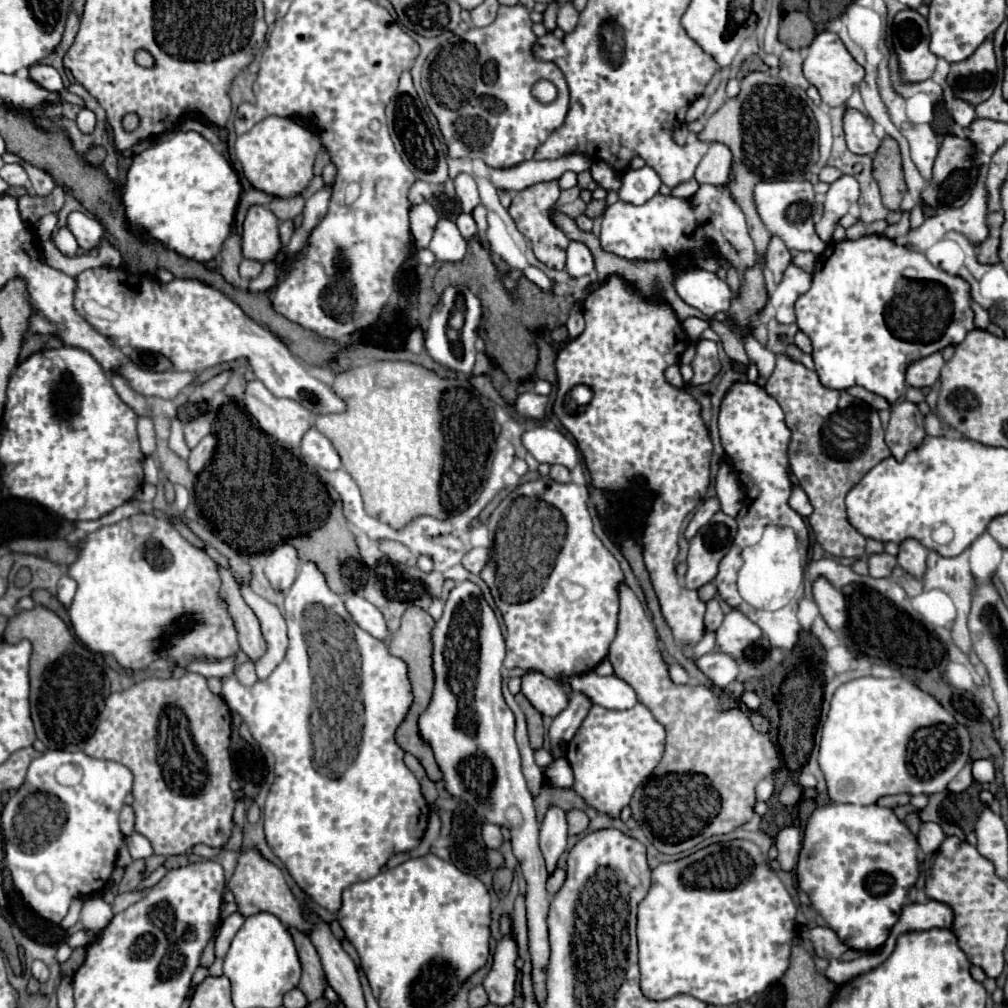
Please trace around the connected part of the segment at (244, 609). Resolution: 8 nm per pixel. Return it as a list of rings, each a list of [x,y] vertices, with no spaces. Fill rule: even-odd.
[[[218,565],[218,575],[220,575],[220,599],[226,603],[228,615],[234,621],[234,627],[238,631],[238,641],[240,647],[244,649],[244,653],[256,661],[258,657],[262,657],[266,653],[266,643],[264,637],[260,633],[260,623],[254,615],[254,611],[244,603],[238,585],[234,583],[232,575],[228,573],[228,569],[224,569],[222,565]]]

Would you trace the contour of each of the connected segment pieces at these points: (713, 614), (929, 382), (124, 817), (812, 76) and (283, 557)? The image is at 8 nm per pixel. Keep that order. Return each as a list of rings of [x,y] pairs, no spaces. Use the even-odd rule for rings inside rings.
[[[710,599],[706,603],[706,619],[704,619],[706,631],[716,631],[722,625],[722,619],[724,619],[724,613],[722,613],[720,605],[714,599]]]
[[[932,353],[916,363],[912,363],[906,371],[906,383],[910,387],[932,387],[936,379],[940,377],[940,371],[944,367],[944,359],[940,353]]]
[[[124,805],[120,813],[120,829],[124,835],[130,835],[134,831],[134,811],[130,805]]]
[[[830,31],[818,33],[816,39],[808,45],[802,67],[804,67],[804,77],[810,81],[810,85],[814,85],[818,89],[822,103],[826,103],[830,107],[844,105],[850,99],[852,91],[858,87],[858,83],[864,79],[862,65],[858,65],[854,61],[854,57],[848,53],[848,49],[840,41],[840,37]]]
[[[280,545],[274,553],[266,557],[266,567],[264,573],[270,581],[270,585],[276,591],[288,591],[292,583],[296,581],[296,573],[300,569],[300,559],[290,545]]]

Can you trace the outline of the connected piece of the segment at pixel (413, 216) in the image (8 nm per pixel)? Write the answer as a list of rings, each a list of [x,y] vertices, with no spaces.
[[[422,203],[422,205],[414,205],[410,211],[410,229],[412,229],[412,237],[418,249],[428,247],[434,227],[438,223],[438,213],[434,211],[434,207],[430,203]]]

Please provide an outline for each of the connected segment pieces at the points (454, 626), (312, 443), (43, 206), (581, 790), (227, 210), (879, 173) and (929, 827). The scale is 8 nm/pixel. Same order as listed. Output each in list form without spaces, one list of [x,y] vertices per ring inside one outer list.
[[[472,581],[456,583],[444,605],[442,617],[432,629],[432,669],[434,691],[432,701],[420,715],[418,727],[422,739],[432,747],[434,759],[442,771],[444,789],[452,797],[466,801],[476,817],[500,827],[510,827],[506,809],[516,805],[522,811],[524,823],[512,829],[512,851],[526,877],[526,911],[528,911],[528,939],[532,953],[532,981],[534,993],[544,1005],[546,999],[546,965],[550,955],[546,915],[550,895],[546,891],[548,871],[538,847],[538,819],[532,795],[520,769],[520,753],[514,739],[514,713],[502,697],[502,663],[504,637],[498,619],[484,601],[482,591]]]
[[[312,427],[302,439],[302,455],[320,469],[326,469],[326,471],[342,469],[342,461],[334,445],[322,433],[318,433],[316,427]]]
[[[54,187],[54,191],[48,197],[38,197],[34,193],[26,193],[24,197],[18,199],[22,219],[26,223],[34,225],[40,217],[60,211],[62,205],[64,205],[64,197],[66,197],[66,193],[64,193],[62,187]]]
[[[636,703],[636,707],[626,711],[610,711],[600,705],[594,705],[580,727],[580,735],[576,735],[576,739],[566,749],[566,759],[574,771],[572,789],[578,797],[582,797],[588,803],[588,807],[616,819],[620,817],[622,809],[629,805],[634,789],[648,780],[648,775],[662,759],[662,753],[664,753],[664,727],[652,717],[652,713],[642,703]]]
[[[166,131],[156,137],[156,143],[152,147],[144,149],[132,159],[126,175],[124,205],[128,221],[138,229],[146,229],[140,233],[154,237],[156,241],[184,257],[208,263],[220,253],[222,243],[230,235],[240,191],[242,187],[238,175],[210,141],[206,141],[196,131]]]
[[[886,137],[880,149],[876,151],[874,177],[880,185],[884,207],[890,211],[900,211],[900,203],[906,193],[906,183],[904,183],[898,143],[890,137]]]
[[[920,823],[918,841],[920,841],[920,849],[924,853],[934,853],[942,845],[944,839],[946,839],[946,835],[938,823]]]

